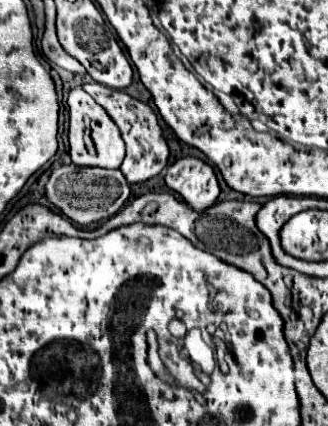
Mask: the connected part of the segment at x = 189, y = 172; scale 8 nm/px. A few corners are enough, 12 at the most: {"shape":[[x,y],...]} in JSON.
{"shape":[[196,157],[166,169],[164,181],[194,211],[220,195],[214,169]]}

